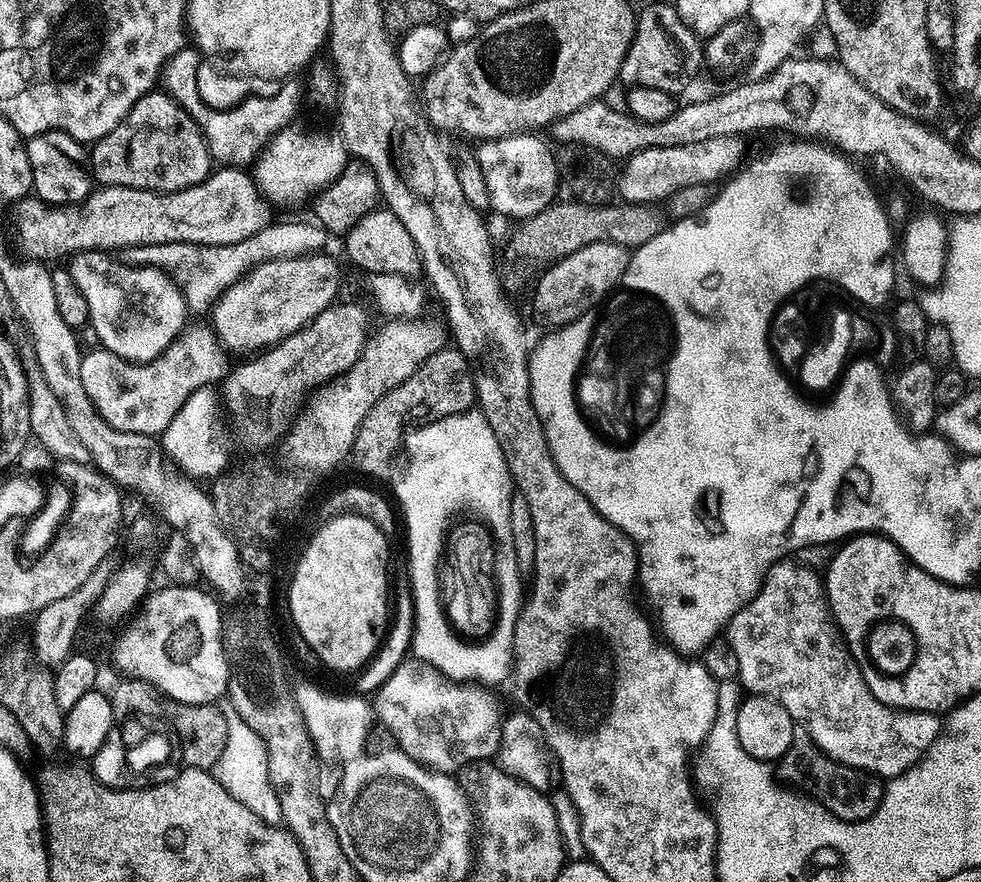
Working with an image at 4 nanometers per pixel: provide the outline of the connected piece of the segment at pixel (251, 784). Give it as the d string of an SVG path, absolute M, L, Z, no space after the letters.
M232 703L223 705L222 711L226 718L226 750L222 752L222 758L216 763L214 775L216 781L225 788L250 814L254 814L262 822L273 826L281 823L280 815L282 806L278 802L278 794L270 782L270 770L268 769L268 750L262 738L258 736L246 724L244 719L234 710Z

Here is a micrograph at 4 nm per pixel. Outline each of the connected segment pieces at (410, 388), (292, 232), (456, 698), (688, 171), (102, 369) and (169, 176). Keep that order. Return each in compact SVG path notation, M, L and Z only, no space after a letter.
M441 346L437 352L430 354L430 358L426 358L426 362L420 365L418 370L414 370L414 374L410 374L410 378L406 378L406 382L382 394L382 398L378 398L378 402L370 406L370 414L362 418L356 431L351 459L356 459L358 471L365 472L376 480L384 480L392 472L392 459L395 458L396 452L398 456L401 451L402 437L406 432L404 423L415 408L428 404L427 419L441 420L469 411L476 403L476 377L471 363L460 353L459 348Z
M292 220L289 224L273 222L268 227L258 230L254 238L246 238L237 244L226 246L209 246L208 244L139 244L140 252L133 252L131 247L123 249L122 260L130 265L146 265L149 260L162 260L160 268L169 273L181 272L184 277L179 277L178 285L184 294L189 313L207 313L220 297L238 277L249 272L256 264L264 260L277 260L286 256L304 256L309 252L321 251L324 243L330 240L330 233L320 227L319 223L307 224L304 220Z
M415 658L405 659L390 674L390 678L374 693L374 716L384 723L384 728L393 736L395 747L418 763L433 768L436 772L459 773L462 766L476 760L487 760L498 748L498 716L496 704L487 696L483 687L472 682L457 682Z
M719 136L706 138L706 142L690 142L686 146L662 146L635 152L623 161L624 169L621 172L619 169L615 191L616 188L620 191L619 199L625 204L656 206L659 200L660 203L667 201L674 190L682 190L682 186L715 185L715 180L723 181L741 165L744 143L738 136Z
M185 327L179 339L160 356L153 358L148 363L132 363L118 355L108 352L101 346L96 346L93 352L85 351L80 357L80 381L90 398L90 402L96 407L98 414L114 430L133 432L134 434L146 434L159 437L170 426L174 414L194 394L194 390L213 385L216 381L223 381L230 371L229 357L218 347L215 332L211 327L204 328Z
M164 90L146 93L110 134L90 148L90 175L100 186L177 192L205 180L213 164L202 130L188 111Z

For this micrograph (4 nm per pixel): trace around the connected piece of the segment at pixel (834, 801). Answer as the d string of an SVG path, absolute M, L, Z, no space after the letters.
M803 726L793 727L790 746L778 761L778 776L788 784L797 784L801 793L807 794L840 820L864 820L873 816L884 797L884 784L877 777L827 756Z

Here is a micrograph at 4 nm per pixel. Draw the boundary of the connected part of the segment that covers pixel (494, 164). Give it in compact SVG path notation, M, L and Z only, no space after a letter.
M517 134L515 136L500 136L496 140L486 140L477 143L476 164L480 167L480 176L484 179L484 188L488 191L488 200L496 212L504 216L520 216L527 218L538 214L557 199L556 184L561 183L562 177L558 171L556 157L552 150L539 140L536 134Z

